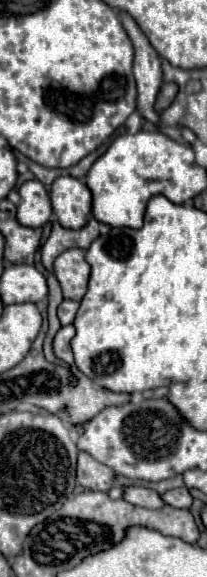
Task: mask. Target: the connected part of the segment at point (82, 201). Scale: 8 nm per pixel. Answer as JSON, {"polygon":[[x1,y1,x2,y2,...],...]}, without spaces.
{"polygon":[[72,176,56,178,50,186,50,200,58,222,70,230,86,226,92,214,92,194,88,186]]}

